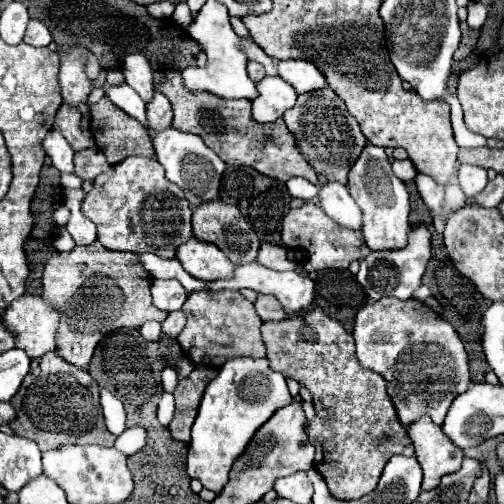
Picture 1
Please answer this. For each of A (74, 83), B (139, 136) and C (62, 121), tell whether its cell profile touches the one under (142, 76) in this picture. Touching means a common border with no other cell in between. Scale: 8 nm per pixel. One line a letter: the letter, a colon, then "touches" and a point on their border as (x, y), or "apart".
A: apart
B: apart
C: apart

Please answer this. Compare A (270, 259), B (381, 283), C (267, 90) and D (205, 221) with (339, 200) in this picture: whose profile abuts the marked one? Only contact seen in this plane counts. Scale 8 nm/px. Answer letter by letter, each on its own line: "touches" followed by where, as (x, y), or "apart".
A: apart
B: apart
C: apart
D: apart

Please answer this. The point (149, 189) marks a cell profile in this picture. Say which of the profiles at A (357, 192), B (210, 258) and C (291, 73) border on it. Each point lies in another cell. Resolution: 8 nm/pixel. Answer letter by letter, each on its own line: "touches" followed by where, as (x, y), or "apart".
A: apart
B: touches (180, 245)
C: apart

